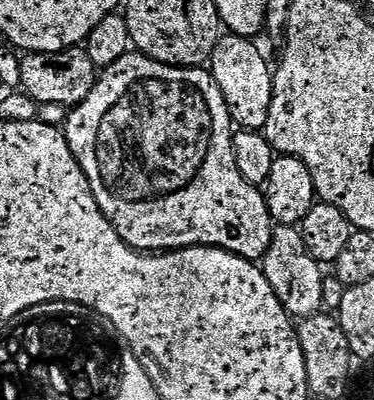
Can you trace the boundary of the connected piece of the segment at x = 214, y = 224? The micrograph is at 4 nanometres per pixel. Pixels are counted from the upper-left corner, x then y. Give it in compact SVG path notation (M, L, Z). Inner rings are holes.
M128 52L119 61L104 68L98 74L93 91L80 105L74 106L67 117L65 136L81 171L87 176L87 188L95 197L95 202L105 219L117 231L117 235L126 245L140 251L170 251L173 249L190 249L196 245L205 245L216 249L226 249L236 253L247 261L262 262L263 256L269 250L273 222L267 206L267 198L256 186L250 185L241 175L235 162L235 153L230 147L215 149L215 140L220 137L223 143L230 142L233 136L233 122L225 107L225 99L211 77L210 72L203 67L180 67L177 65L160 65L150 57L138 52Z

